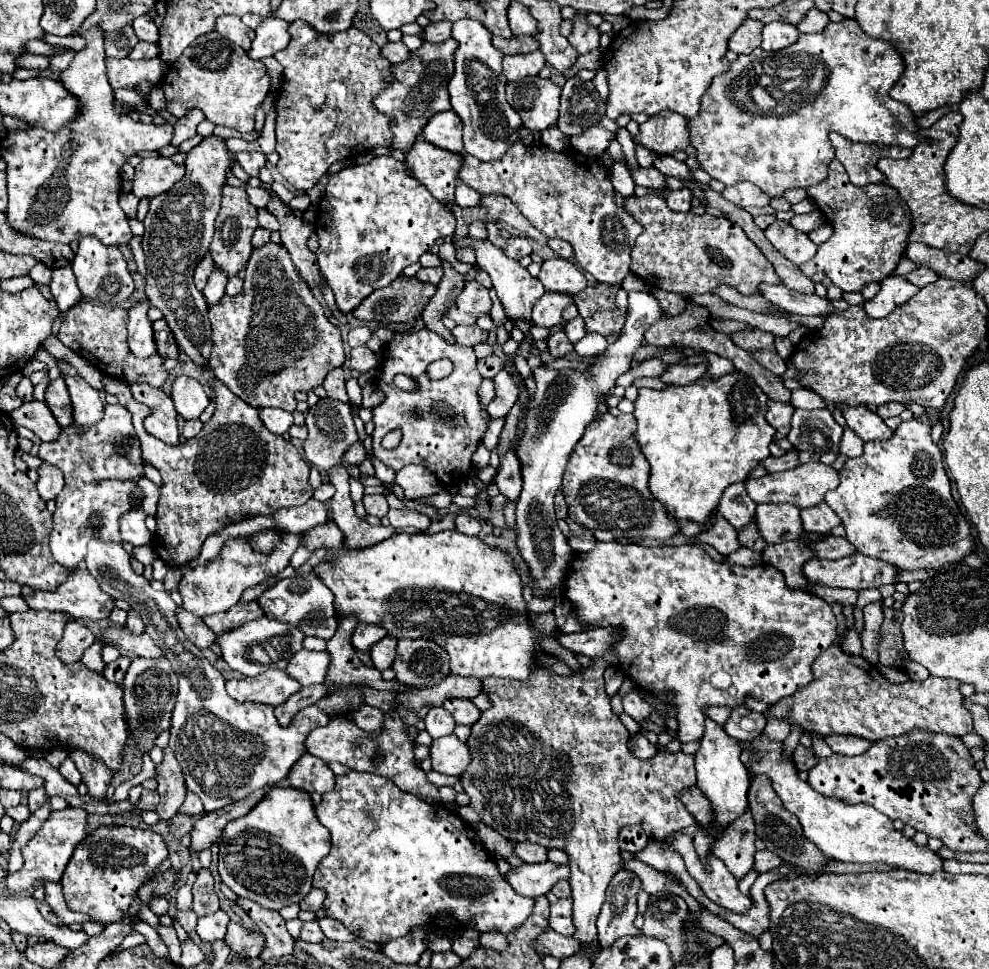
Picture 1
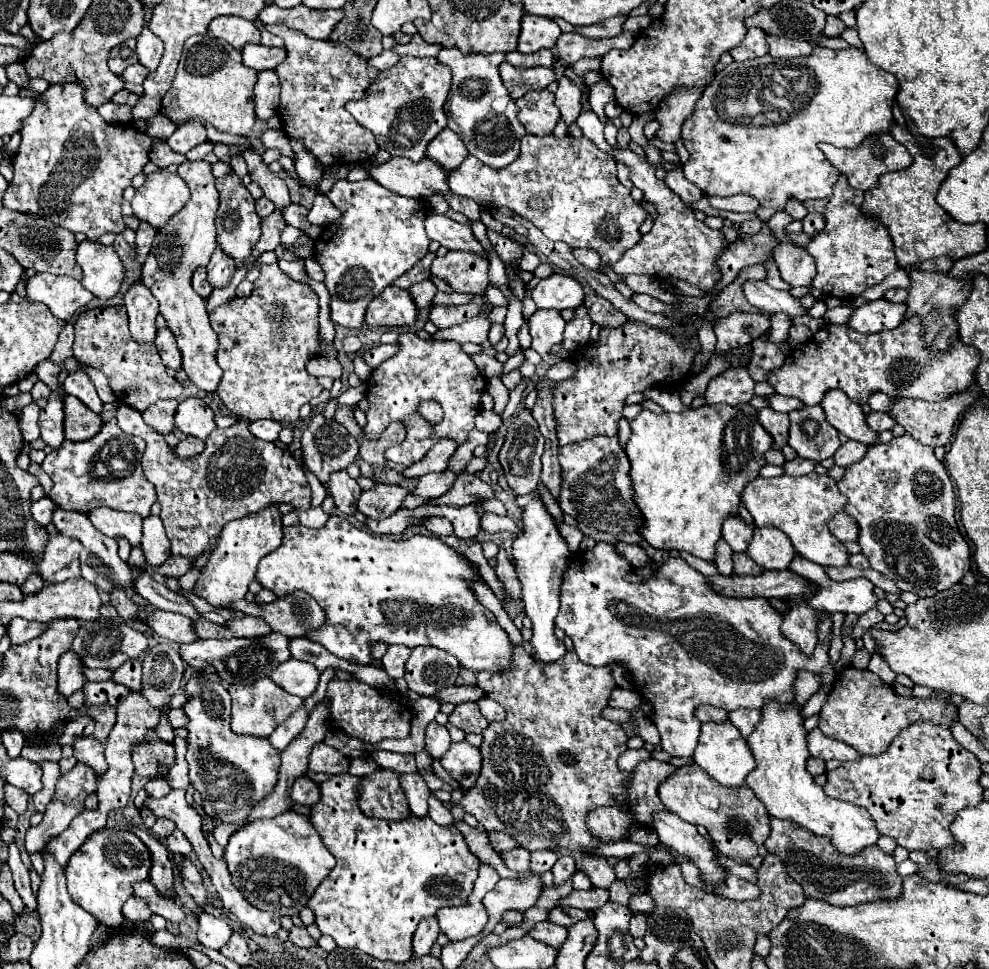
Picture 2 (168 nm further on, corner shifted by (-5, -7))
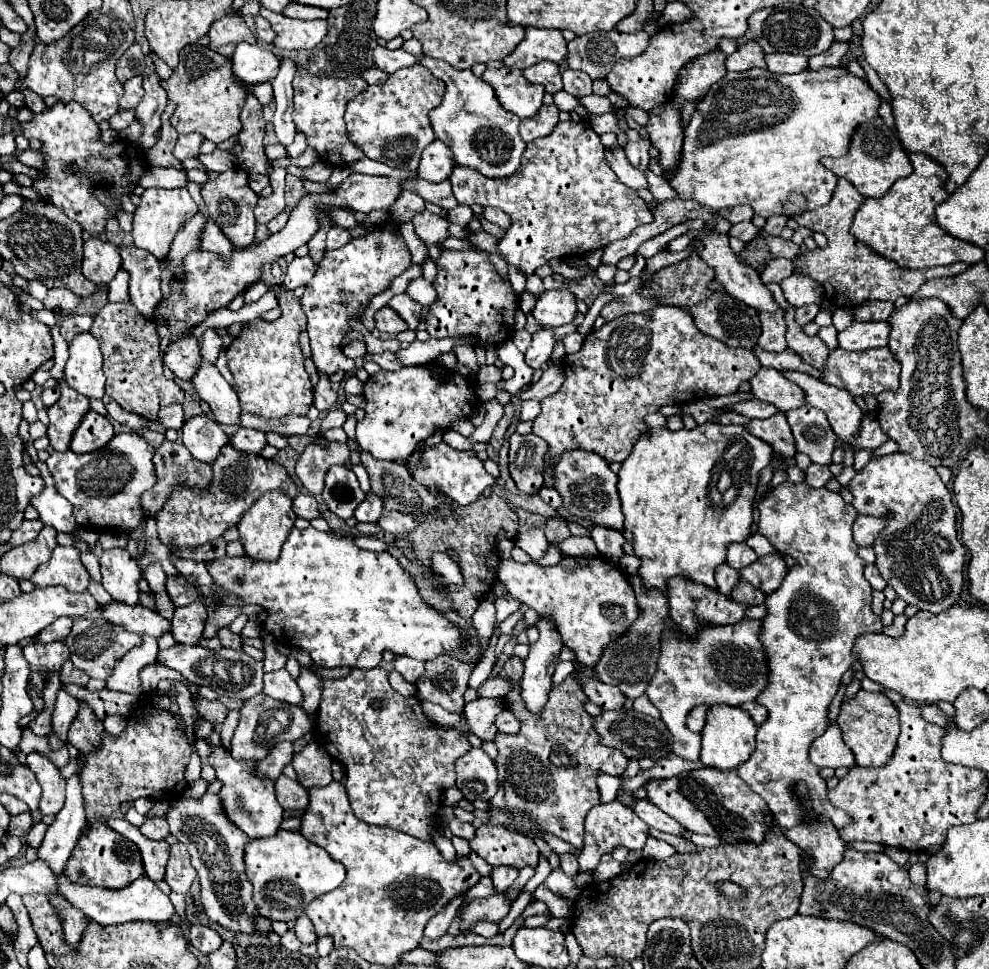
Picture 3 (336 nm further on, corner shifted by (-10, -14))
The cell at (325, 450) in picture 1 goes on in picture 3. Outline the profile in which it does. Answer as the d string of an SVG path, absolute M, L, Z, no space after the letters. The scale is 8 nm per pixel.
M317 439L301 453L301 457L295 465L295 475L299 477L299 481L303 483L303 487L311 495L319 495L325 487L323 485L325 471L333 463L347 465L347 461L349 461L349 447L347 445L333 443L327 439Z

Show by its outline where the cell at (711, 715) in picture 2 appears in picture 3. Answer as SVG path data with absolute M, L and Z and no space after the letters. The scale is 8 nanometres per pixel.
M693 707L687 715L687 727L695 733L701 731L701 727L705 725L705 715L707 715L707 707Z

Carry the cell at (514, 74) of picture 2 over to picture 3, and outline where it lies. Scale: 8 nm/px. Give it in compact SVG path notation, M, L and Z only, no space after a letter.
M487 67L481 79L493 87L495 97L505 111L521 119L537 115L545 91L543 87L529 83L517 67Z

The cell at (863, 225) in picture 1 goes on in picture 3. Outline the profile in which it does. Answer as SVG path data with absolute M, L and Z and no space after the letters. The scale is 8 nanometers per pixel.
M837 179L833 199L825 207L793 215L793 219L799 219L799 225L827 235L827 241L829 241L827 249L803 253L795 261L795 265L797 265L797 271L801 269L805 275L817 279L823 285L829 301L833 301L835 305L841 307L841 305L865 303L869 299L895 301L897 297L911 297L921 287L921 283L925 283L927 279L953 277L969 269L969 265L965 263L953 263L931 267L927 271L909 271L909 269L901 271L897 263L889 263L889 259L881 259L879 255L873 255L869 247L865 247L861 241L855 241L849 233L853 215L859 209L859 203L863 203L863 199L865 197L861 197L859 191L847 179Z

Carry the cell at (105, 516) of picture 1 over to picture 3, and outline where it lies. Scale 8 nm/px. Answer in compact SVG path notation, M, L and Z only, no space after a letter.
M61 547L53 549L53 555L47 563L41 563L37 571L31 575L35 587L49 587L49 585L63 585L69 591L83 593L89 585L89 573L79 559L79 551L75 547Z

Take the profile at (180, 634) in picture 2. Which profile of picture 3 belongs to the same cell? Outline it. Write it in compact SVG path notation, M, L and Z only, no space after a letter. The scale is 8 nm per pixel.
M111 601L109 605L99 607L101 617L109 623L115 623L123 627L125 631L137 633L137 635L153 635L161 637L165 631L171 631L171 623L165 623L161 615L157 615L153 609L143 605L125 605L121 601Z

